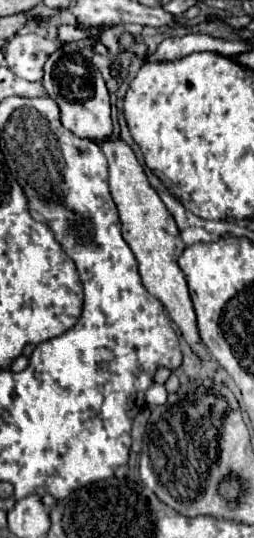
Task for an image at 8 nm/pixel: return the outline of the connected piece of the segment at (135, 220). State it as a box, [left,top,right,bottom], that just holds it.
[101,137,207,359]

